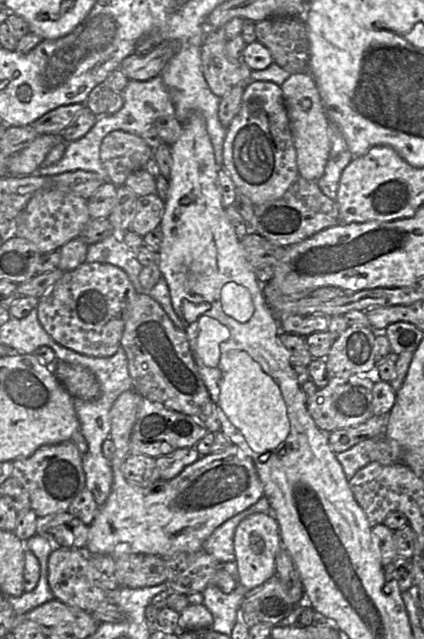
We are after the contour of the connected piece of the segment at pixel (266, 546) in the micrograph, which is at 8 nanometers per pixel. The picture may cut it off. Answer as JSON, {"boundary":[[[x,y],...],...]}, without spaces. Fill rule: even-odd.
{"boundary":[[[254,513],[243,519],[237,526],[234,538],[235,561],[239,571],[239,584],[246,590],[260,586],[276,574],[276,556],[282,549],[279,525],[265,513]]]}

